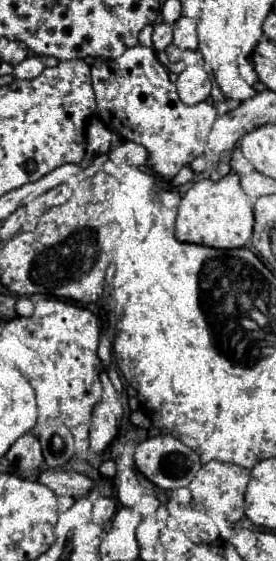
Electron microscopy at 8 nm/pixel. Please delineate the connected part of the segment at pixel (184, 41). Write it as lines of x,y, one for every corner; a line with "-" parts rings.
181,16
173,24
173,44
177,44
179,48
191,48
191,50
197,50
199,48
197,24
191,18

